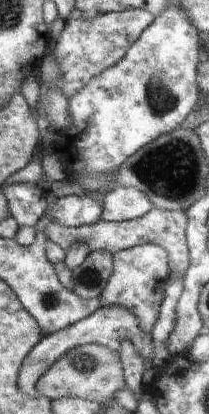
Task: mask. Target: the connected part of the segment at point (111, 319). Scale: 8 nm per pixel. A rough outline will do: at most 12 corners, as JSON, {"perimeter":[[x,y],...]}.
{"perimeter":[[120,305],[43,336],[24,360],[18,386],[37,383],[73,348],[118,351],[128,339],[152,369],[150,334]]}

